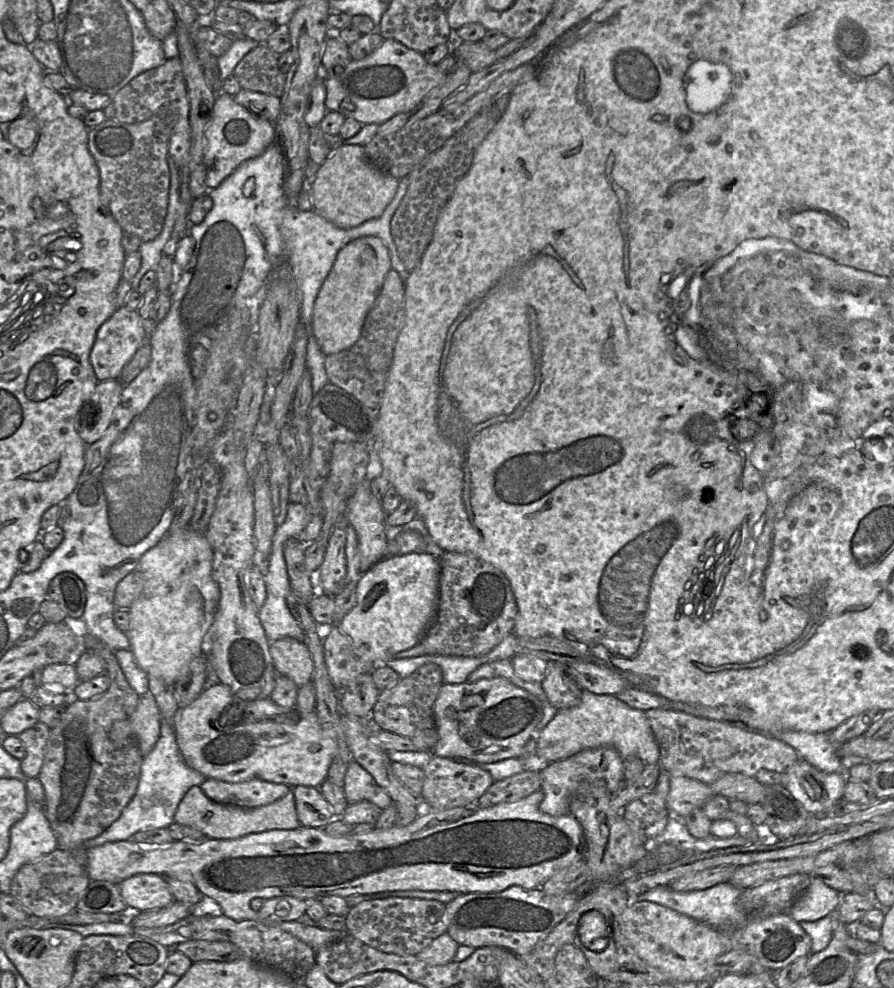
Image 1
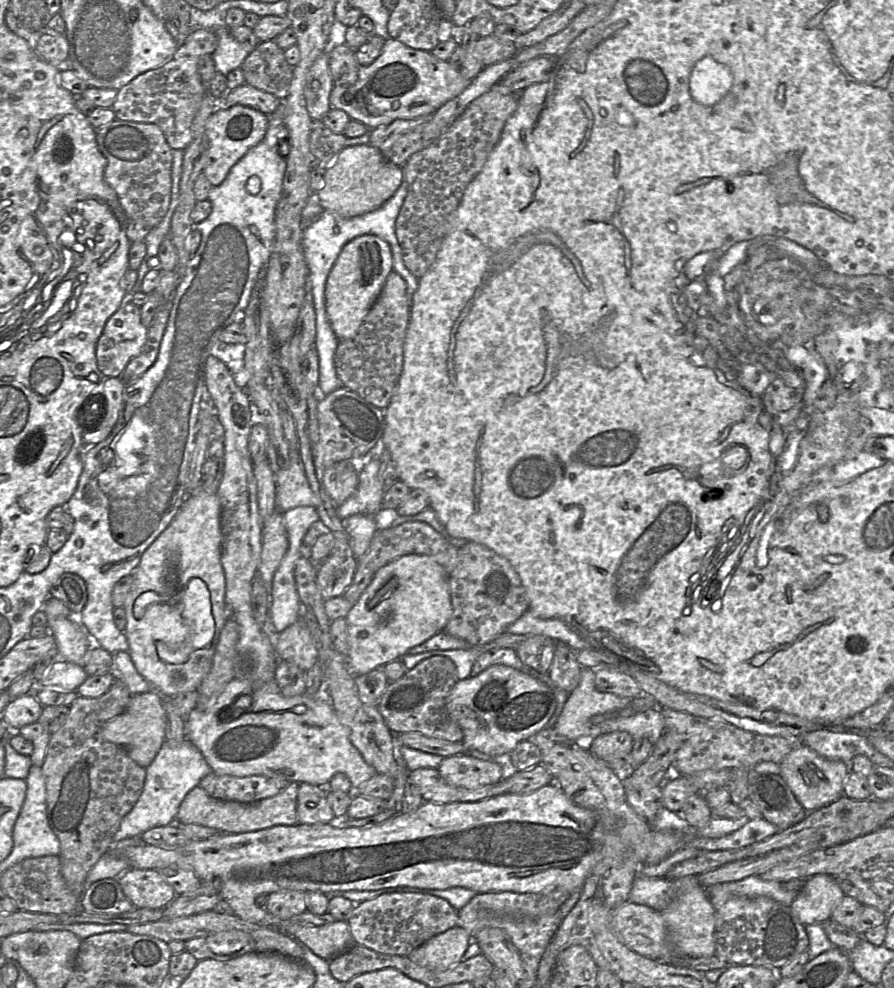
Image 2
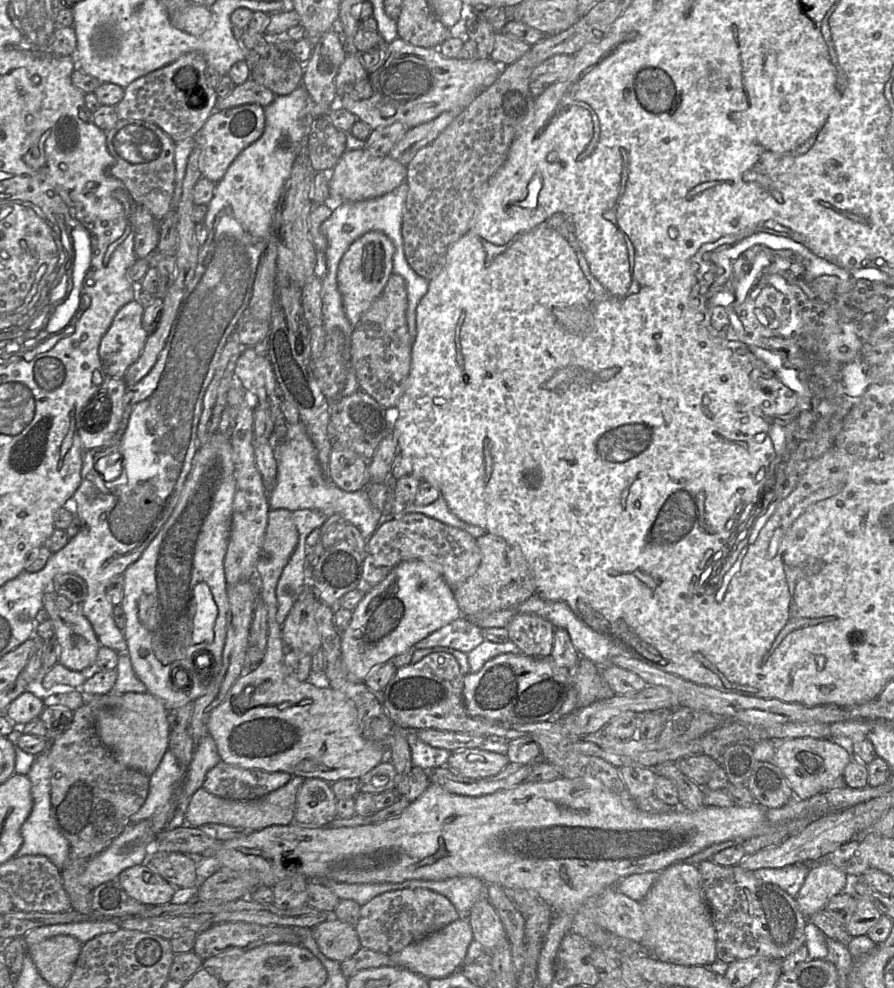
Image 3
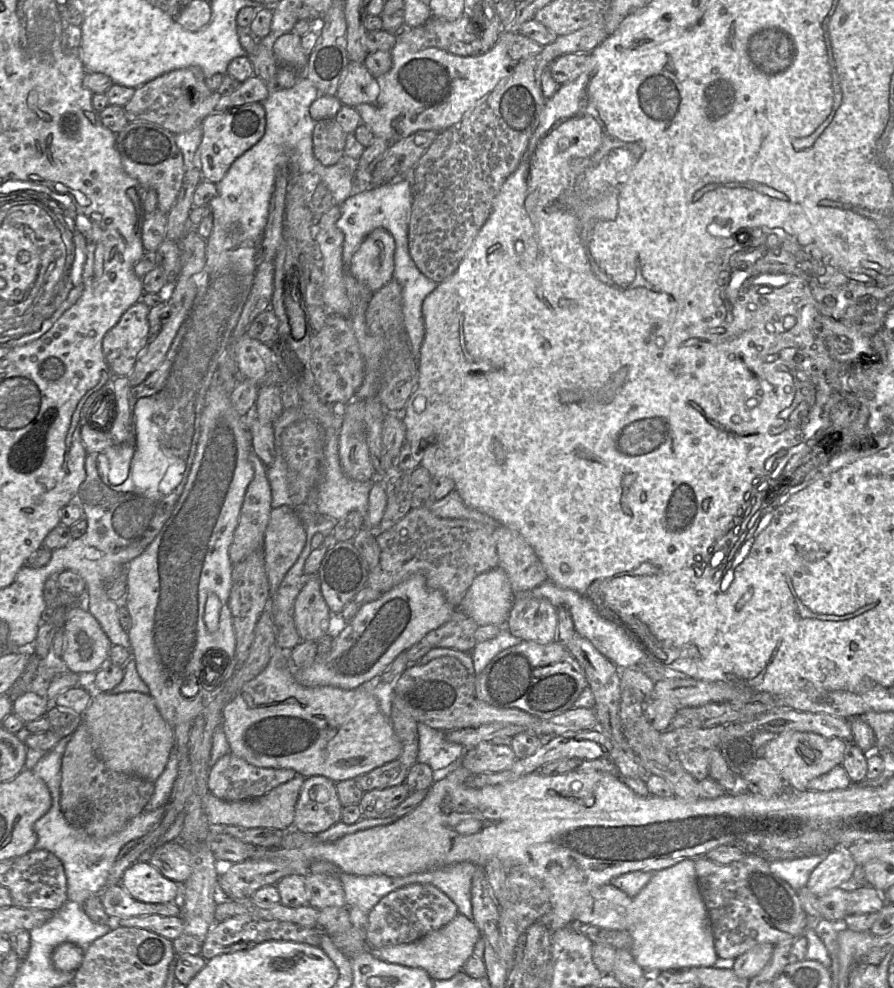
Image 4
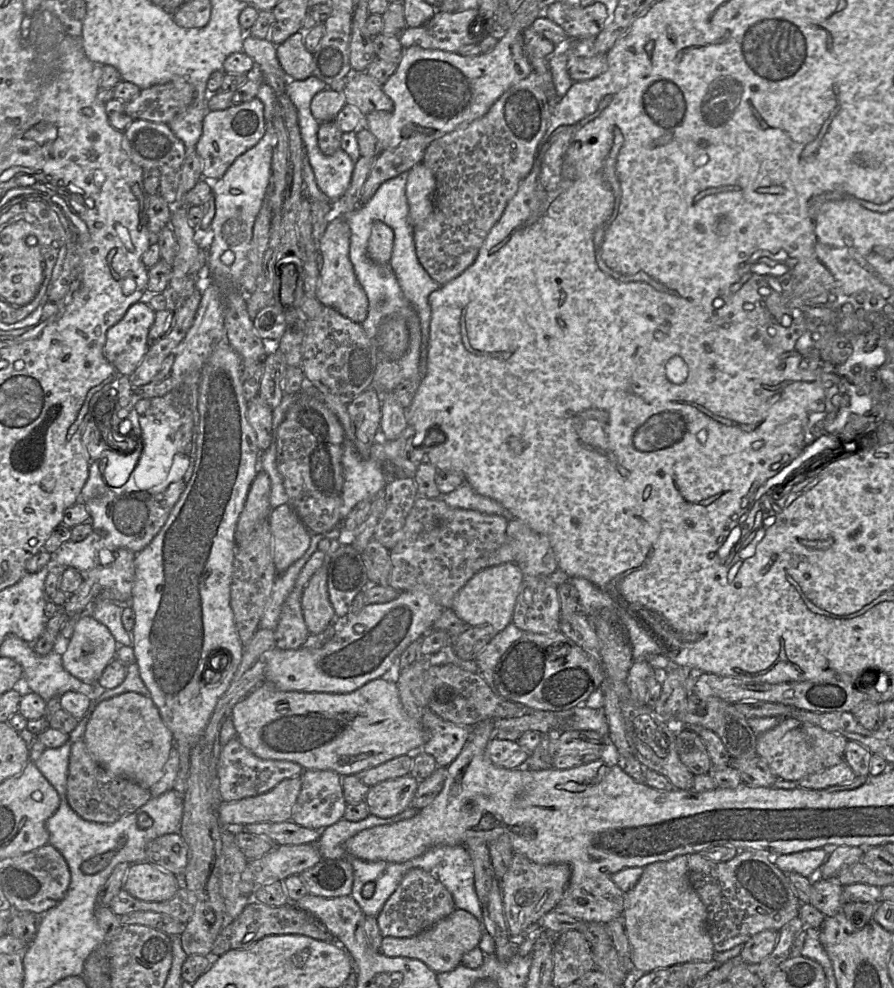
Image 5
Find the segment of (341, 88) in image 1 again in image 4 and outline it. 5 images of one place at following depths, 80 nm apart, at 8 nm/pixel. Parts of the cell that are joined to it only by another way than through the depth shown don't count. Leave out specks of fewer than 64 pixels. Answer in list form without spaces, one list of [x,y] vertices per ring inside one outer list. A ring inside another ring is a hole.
[[[502,33],[495,45],[479,56],[457,56],[435,47],[413,50],[399,40],[390,53],[391,69],[376,78],[379,85],[376,102],[354,107],[374,137],[389,143],[419,130],[439,133],[458,123],[510,73],[516,63],[508,54]]]

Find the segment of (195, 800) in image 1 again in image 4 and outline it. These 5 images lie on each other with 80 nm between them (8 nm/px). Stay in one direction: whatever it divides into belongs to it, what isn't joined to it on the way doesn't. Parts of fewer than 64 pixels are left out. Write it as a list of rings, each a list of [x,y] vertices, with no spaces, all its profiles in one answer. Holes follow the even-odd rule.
[[[297,775],[265,795],[248,800],[226,801],[207,792],[202,799],[203,810],[211,825],[288,829],[293,827],[295,805],[304,779],[303,776]]]

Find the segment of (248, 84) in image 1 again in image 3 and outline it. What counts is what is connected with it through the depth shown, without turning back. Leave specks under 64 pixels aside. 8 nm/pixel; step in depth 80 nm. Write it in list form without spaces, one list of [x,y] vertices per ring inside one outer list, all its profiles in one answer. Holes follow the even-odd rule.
[[[272,40],[267,58],[250,68],[250,78],[276,96],[290,94],[302,84],[302,77],[303,64],[292,53],[279,50]]]

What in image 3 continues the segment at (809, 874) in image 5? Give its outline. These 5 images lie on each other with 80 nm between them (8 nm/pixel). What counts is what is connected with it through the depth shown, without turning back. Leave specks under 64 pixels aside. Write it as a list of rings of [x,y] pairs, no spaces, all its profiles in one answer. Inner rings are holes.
[[[796,863],[781,868],[762,868],[753,872],[764,882],[777,885],[791,897],[796,897],[810,867],[808,863]]]

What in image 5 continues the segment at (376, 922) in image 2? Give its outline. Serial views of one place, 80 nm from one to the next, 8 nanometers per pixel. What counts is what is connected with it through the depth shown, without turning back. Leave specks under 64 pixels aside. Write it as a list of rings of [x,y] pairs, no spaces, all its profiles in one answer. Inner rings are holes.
[[[414,868],[405,874],[376,920],[383,938],[388,936],[412,937],[446,918],[455,909],[453,897],[447,888],[430,873]]]

